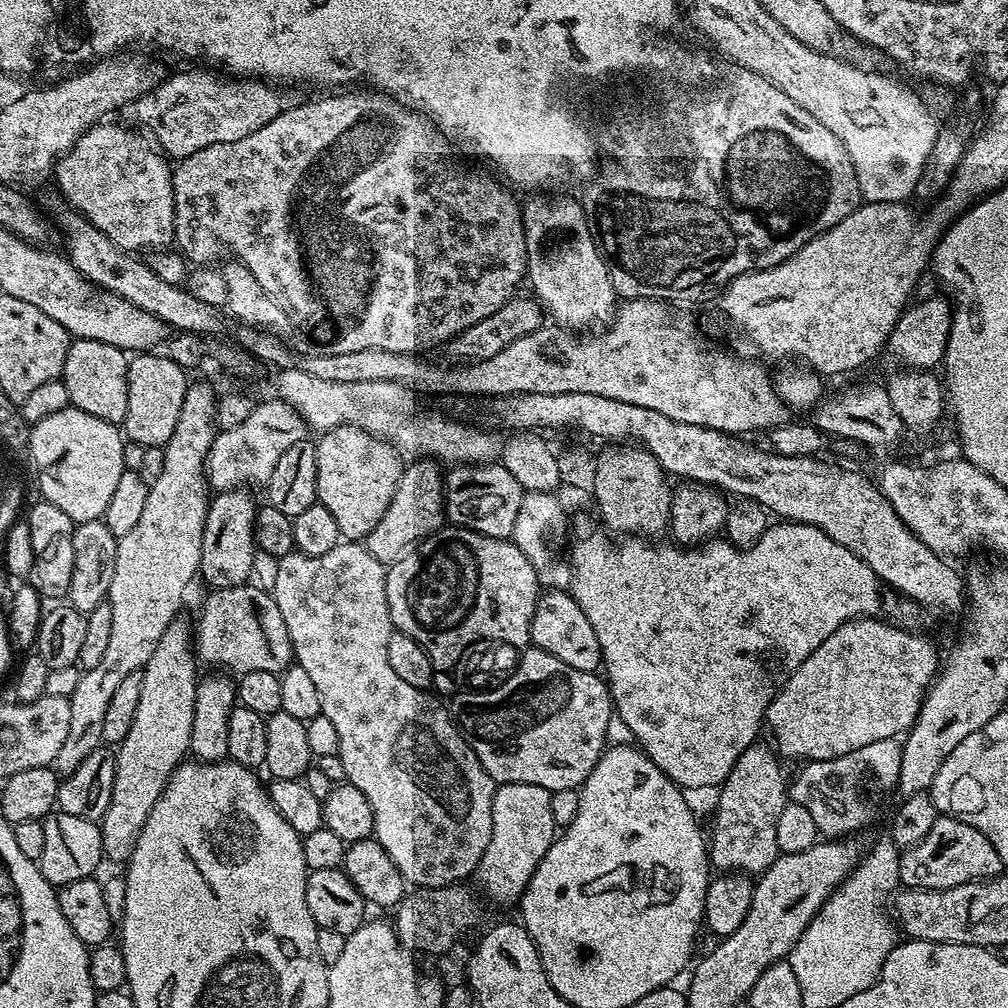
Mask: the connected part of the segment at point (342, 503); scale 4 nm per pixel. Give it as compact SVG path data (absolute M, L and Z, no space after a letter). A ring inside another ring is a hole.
M349 424L331 428L319 439L315 441L318 458L316 499L330 510L345 541L363 541L370 530L378 526L382 514L386 514L386 506L390 506L390 498L394 498L398 478L404 472L402 453L381 436Z

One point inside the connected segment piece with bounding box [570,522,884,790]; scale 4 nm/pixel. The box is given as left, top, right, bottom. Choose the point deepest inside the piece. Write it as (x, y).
(697, 640)

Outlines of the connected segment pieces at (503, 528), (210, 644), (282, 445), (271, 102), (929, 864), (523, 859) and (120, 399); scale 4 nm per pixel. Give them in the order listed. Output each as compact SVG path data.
M503 463L458 464L444 472L444 515L449 525L469 528L490 538L507 540L514 530L514 518L518 516L518 506L522 504L524 493L518 478L514 478L514 474L510 474L510 470L506 470Z
M239 584L236 587L213 589L199 607L198 620L194 623L194 648L197 657L204 663L218 664L229 673L240 675L253 670L269 671L281 675L285 669L291 667L294 660L293 646L290 642L289 631L278 604L274 602L271 593L264 587L258 588L254 584Z
M269 398L265 404L257 403L246 422L234 426L234 430L217 431L204 463L209 489L221 493L252 484L267 485L270 474L274 474L274 466L278 466L278 458L305 436L304 419L285 400Z
M192 68L189 72L171 76L161 80L153 92L139 96L134 102L134 109L136 108L137 118L149 128L147 131L158 145L159 151L176 162L185 160L190 154L198 154L198 150L206 146L218 146L222 142L238 142L238 138L246 138L246 134L262 130L266 122L278 118L278 114L282 114L294 104L294 100L280 88L271 88L260 80L227 80L226 77L219 76L208 68Z
M943 814L937 815L934 826L930 826L930 834L926 834L922 842L900 852L900 884L904 888L946 890L971 880L986 880L1001 872L998 850L994 850L990 838L974 830L974 826Z
M526 782L497 787L492 807L490 846L486 846L474 873L474 880L480 883L479 891L484 891L494 903L515 905L524 895L538 862L542 862L546 850L550 850L556 841L558 827L552 800L553 793Z
M73 339L68 345L64 375L62 377L66 386L66 394L71 407L82 410L86 414L94 414L94 418L102 418L106 422L117 426L123 425L126 418L126 390L128 389L128 361L124 349L110 346L106 342L97 340Z

